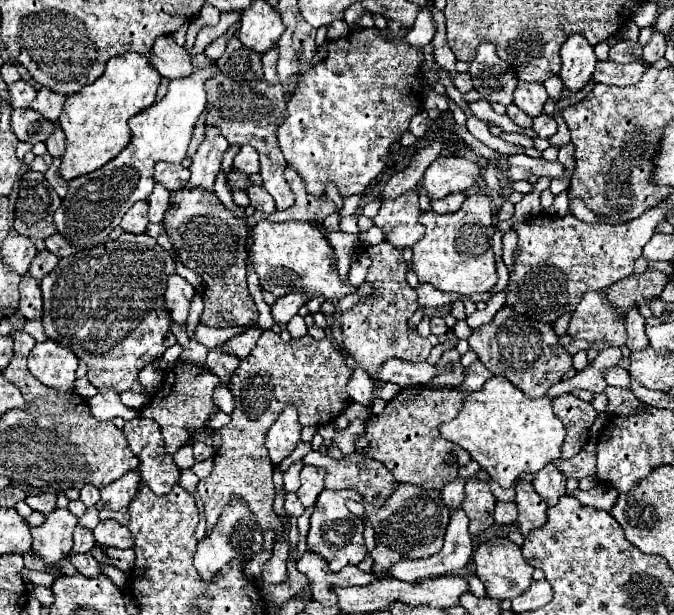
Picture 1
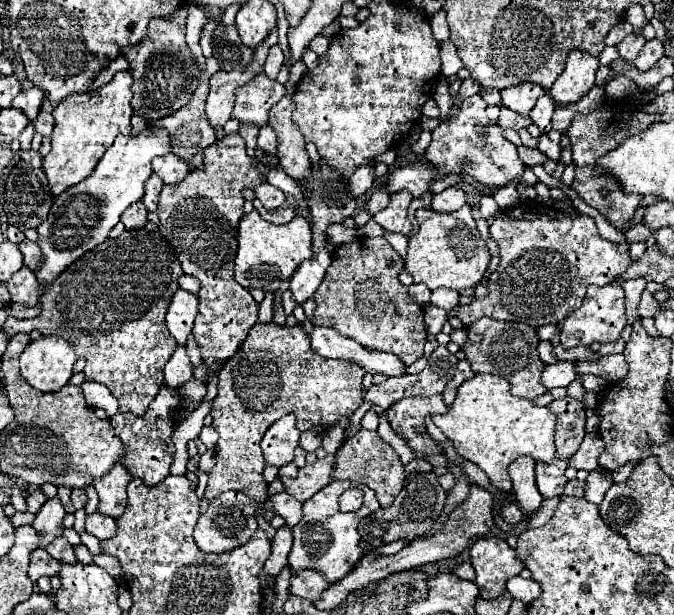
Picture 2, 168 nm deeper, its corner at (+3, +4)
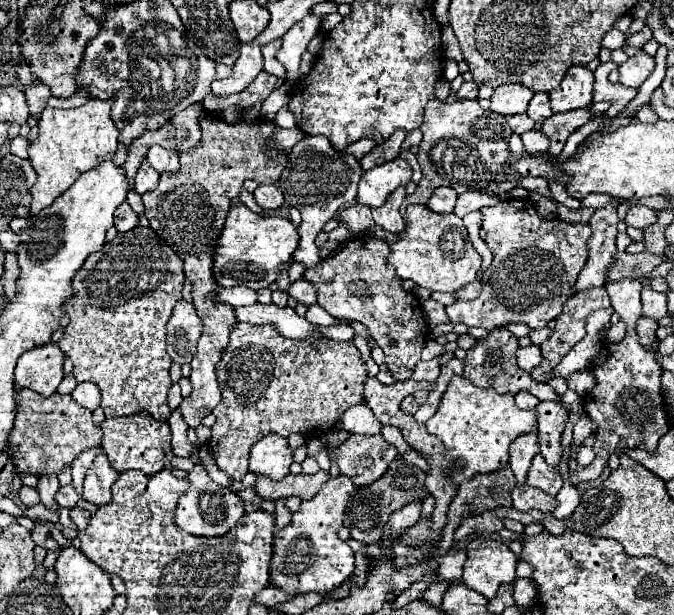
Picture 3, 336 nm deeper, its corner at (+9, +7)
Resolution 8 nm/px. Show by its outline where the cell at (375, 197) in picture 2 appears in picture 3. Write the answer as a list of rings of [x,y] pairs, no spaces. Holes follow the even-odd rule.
[[[355,203],[355,205],[351,205],[351,207],[345,207],[345,209],[341,211],[339,219],[341,219],[343,223],[347,223],[349,229],[351,229],[351,233],[355,233],[355,235],[363,233],[365,229],[369,229],[369,227],[373,225],[371,207],[359,205],[359,203]]]

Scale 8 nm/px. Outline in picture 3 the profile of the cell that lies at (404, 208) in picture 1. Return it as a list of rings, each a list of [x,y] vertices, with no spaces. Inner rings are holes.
[[[399,187],[399,189],[395,189],[395,191],[387,197],[385,205],[373,209],[373,221],[375,221],[377,225],[381,225],[385,231],[401,233],[401,231],[405,229],[403,219],[401,219],[401,213],[399,213],[399,207],[401,207],[403,197],[405,197],[405,187]]]

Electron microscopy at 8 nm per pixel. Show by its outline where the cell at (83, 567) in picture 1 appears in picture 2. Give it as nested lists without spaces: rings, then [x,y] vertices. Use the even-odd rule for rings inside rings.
[[[59,536],[59,538],[53,540],[53,542],[49,542],[47,552],[49,552],[53,558],[61,560],[61,562],[67,562],[67,564],[75,564],[75,562],[77,562],[75,552],[73,552],[73,546],[71,546],[63,536]]]

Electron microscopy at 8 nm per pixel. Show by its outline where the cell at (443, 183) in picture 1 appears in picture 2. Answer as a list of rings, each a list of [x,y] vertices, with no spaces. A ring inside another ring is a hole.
[[[411,162],[391,172],[385,178],[385,188],[389,194],[395,194],[399,190],[409,190],[415,198],[419,198],[429,190],[431,180],[433,180],[433,168],[429,164]]]

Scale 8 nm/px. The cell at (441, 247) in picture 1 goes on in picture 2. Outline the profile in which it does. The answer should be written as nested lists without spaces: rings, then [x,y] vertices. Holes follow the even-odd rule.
[[[465,204],[461,210],[451,214],[437,214],[431,208],[419,208],[415,218],[419,230],[409,238],[409,250],[405,256],[405,270],[413,276],[413,280],[427,284],[429,290],[437,290],[441,286],[453,290],[477,286],[489,266],[491,256],[475,228],[471,206]]]

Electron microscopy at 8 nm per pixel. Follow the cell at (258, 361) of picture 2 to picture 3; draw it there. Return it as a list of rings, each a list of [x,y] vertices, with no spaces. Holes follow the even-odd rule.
[[[237,323],[237,325],[233,327],[233,331],[231,331],[231,341],[229,341],[227,349],[223,351],[221,361],[217,363],[217,379],[219,379],[219,387],[221,387],[221,391],[223,391],[223,397],[221,397],[221,403],[213,409],[213,415],[217,417],[217,421],[215,421],[215,425],[211,427],[211,433],[213,433],[213,435],[211,435],[211,439],[209,439],[209,449],[211,449],[211,453],[213,453],[215,461],[217,461],[217,467],[223,469],[233,481],[241,481],[241,479],[249,473],[249,469],[247,469],[247,467],[249,467],[249,451],[251,451],[253,443],[255,443],[259,437],[263,437],[265,433],[275,431],[275,433],[279,433],[279,435],[283,435],[283,437],[289,437],[291,433],[303,433],[305,437],[315,437],[315,439],[319,439],[319,437],[323,437],[329,429],[335,429],[335,427],[339,425],[343,413],[345,413],[349,407],[361,403],[361,399],[363,399],[363,387],[365,387],[365,381],[367,381],[367,367],[365,367],[365,363],[363,363],[361,357],[359,357],[359,349],[357,349],[351,341],[343,341],[343,343],[327,341],[327,345],[317,345],[315,349],[307,349],[307,345],[299,345],[299,341],[291,341],[291,339],[279,335],[273,325]]]

